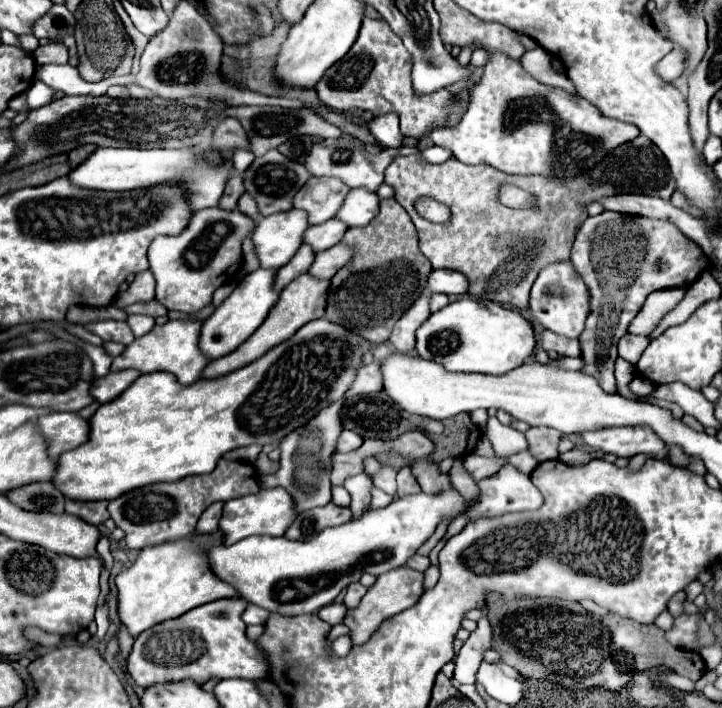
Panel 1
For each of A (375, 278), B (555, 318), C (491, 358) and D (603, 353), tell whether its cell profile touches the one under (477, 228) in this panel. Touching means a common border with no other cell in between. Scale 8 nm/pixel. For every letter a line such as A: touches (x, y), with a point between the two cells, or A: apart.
A: touches (415, 229)
B: touches (536, 277)
C: touches (497, 303)
D: touches (575, 237)

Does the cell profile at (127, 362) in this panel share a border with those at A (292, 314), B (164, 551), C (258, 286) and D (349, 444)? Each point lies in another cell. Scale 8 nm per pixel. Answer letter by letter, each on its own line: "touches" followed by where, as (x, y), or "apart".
A: touches (202, 369)
B: apart
C: touches (197, 344)
D: apart

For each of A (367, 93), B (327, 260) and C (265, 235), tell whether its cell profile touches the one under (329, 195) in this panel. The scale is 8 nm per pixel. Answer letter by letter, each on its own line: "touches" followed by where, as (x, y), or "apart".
A: apart
B: apart
C: touches (304, 212)

